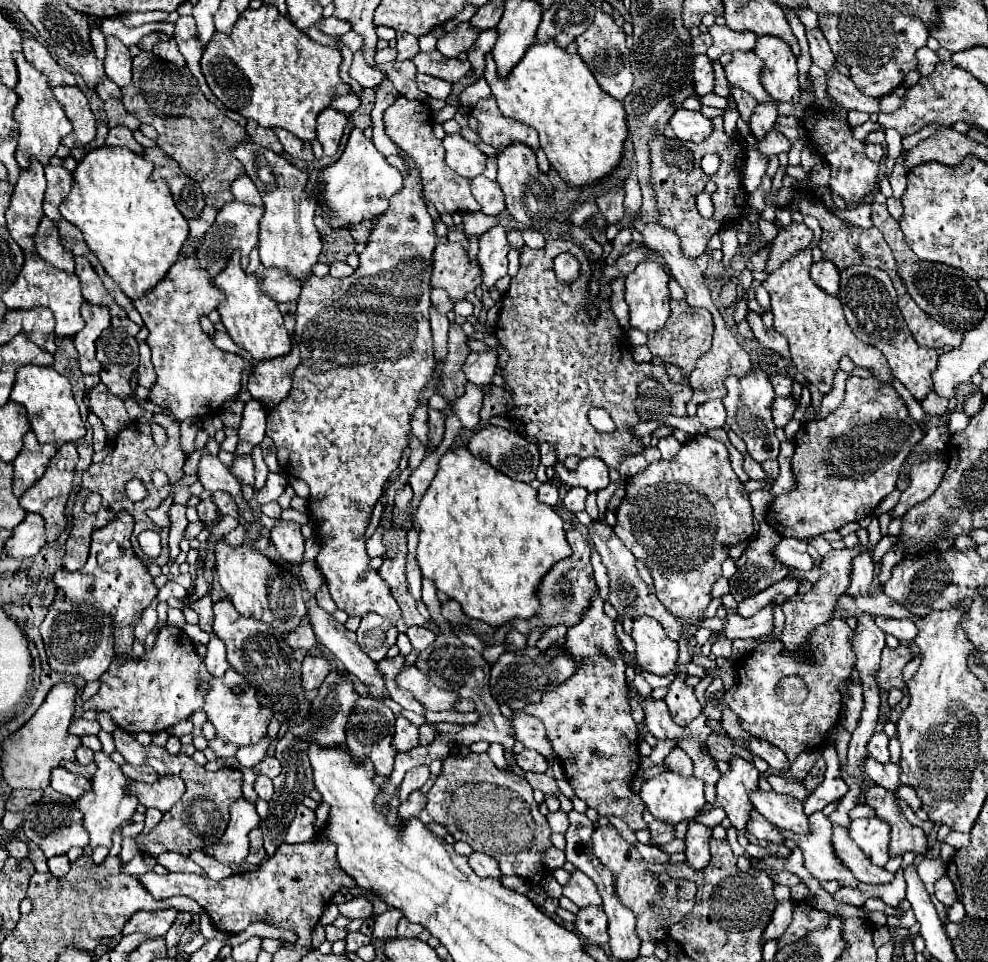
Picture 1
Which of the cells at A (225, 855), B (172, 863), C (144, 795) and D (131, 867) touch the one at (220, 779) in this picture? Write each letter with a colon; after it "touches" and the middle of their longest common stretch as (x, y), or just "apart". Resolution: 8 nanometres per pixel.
A: touches (226, 826)
B: touches (172, 851)
C: touches (184, 788)
D: touches (147, 855)

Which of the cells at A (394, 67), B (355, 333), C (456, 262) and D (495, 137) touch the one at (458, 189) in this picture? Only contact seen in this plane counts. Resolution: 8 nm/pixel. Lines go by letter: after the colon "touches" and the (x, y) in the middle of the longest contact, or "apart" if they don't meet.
A: touches (409, 99)
B: touches (417, 166)
C: apart
D: apart

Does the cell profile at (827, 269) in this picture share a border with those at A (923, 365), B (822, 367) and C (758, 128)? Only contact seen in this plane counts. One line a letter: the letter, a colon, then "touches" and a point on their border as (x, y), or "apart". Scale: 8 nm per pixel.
A: touches (839, 283)
B: touches (817, 284)
C: apart

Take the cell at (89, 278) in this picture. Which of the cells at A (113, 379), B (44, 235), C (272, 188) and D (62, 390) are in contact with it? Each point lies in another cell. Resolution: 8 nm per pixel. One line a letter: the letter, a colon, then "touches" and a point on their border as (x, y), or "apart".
A: touches (118, 317)
B: touches (74, 264)
C: apart
D: apart

